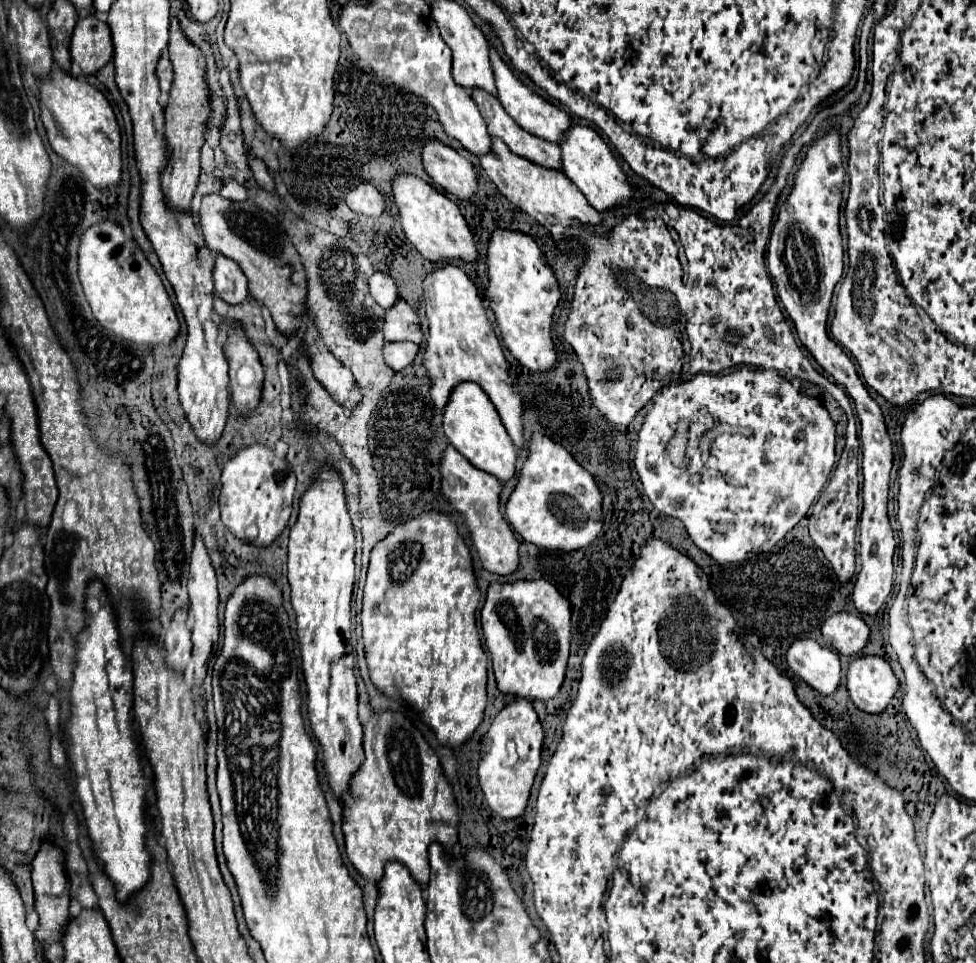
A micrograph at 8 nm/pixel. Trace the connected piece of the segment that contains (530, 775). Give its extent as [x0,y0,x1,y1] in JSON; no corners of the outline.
[477,699,543,819]

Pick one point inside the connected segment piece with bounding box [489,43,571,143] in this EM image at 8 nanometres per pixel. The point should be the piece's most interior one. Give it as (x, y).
(535, 114)

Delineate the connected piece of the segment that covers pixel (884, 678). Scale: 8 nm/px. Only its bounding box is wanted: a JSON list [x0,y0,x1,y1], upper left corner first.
[847,655,899,713]

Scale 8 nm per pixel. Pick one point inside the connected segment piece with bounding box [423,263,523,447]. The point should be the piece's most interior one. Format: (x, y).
(461, 346)

